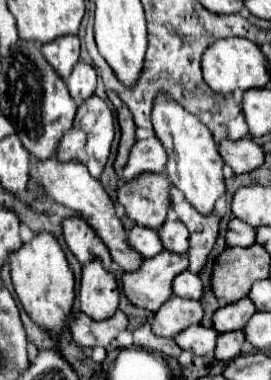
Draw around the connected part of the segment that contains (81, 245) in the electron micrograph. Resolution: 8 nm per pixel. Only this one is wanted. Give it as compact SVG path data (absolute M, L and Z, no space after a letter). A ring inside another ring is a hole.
M82 218L62 220L62 228L64 228L64 240L66 240L70 252L78 258L78 262L82 266L86 262L98 258L110 270L110 264L112 264L110 252L106 250L104 242L96 236L96 232Z

